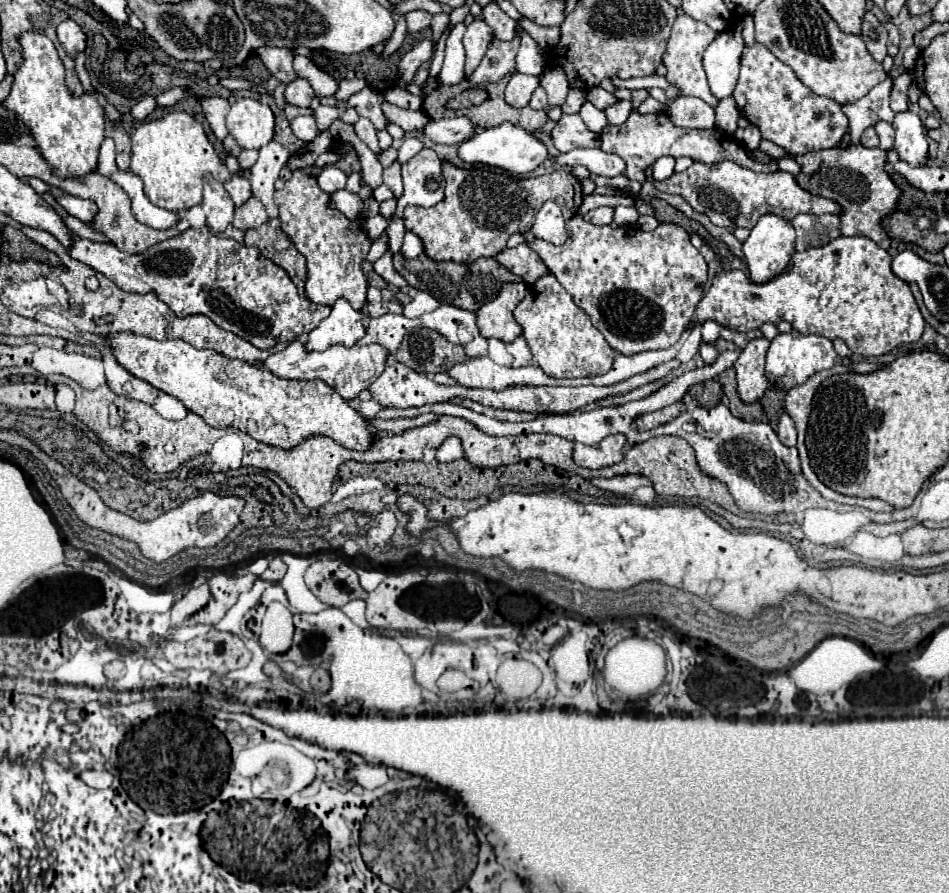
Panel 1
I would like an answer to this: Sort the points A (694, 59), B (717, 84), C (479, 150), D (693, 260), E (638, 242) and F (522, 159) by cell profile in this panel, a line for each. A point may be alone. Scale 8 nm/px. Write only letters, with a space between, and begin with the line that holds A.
A
B
C F
D E

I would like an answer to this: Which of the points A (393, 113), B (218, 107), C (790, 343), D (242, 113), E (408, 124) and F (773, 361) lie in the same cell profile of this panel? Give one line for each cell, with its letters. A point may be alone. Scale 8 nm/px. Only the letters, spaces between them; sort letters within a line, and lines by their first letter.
A E
B
C F
D

